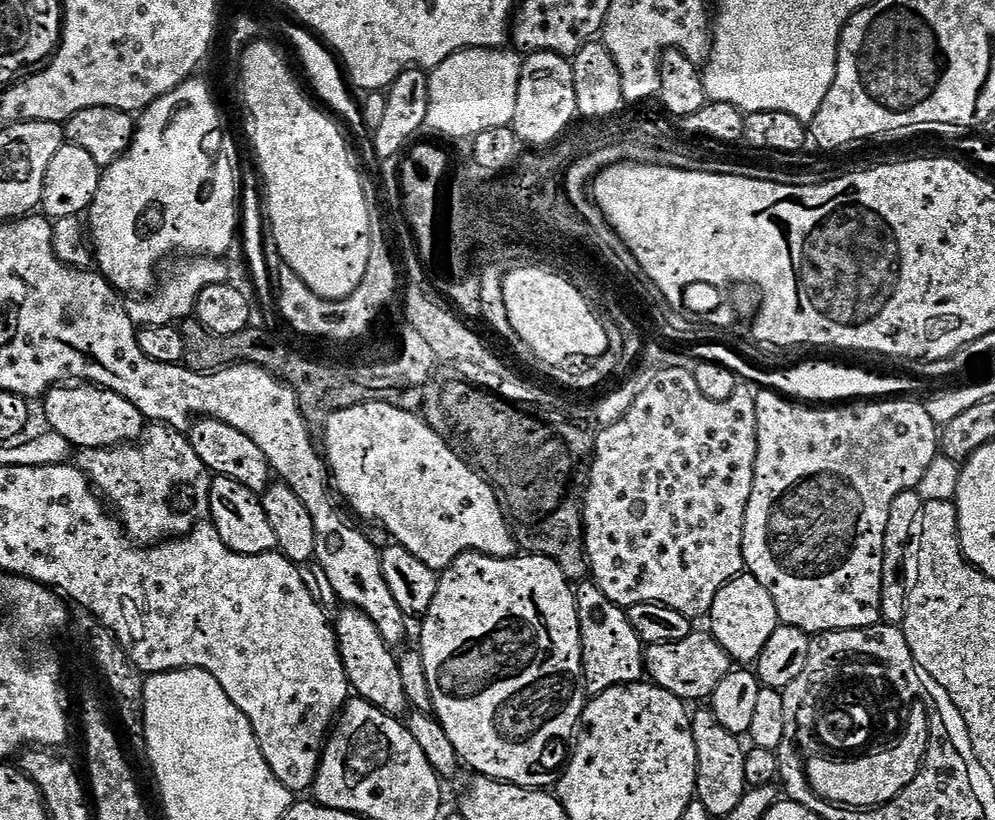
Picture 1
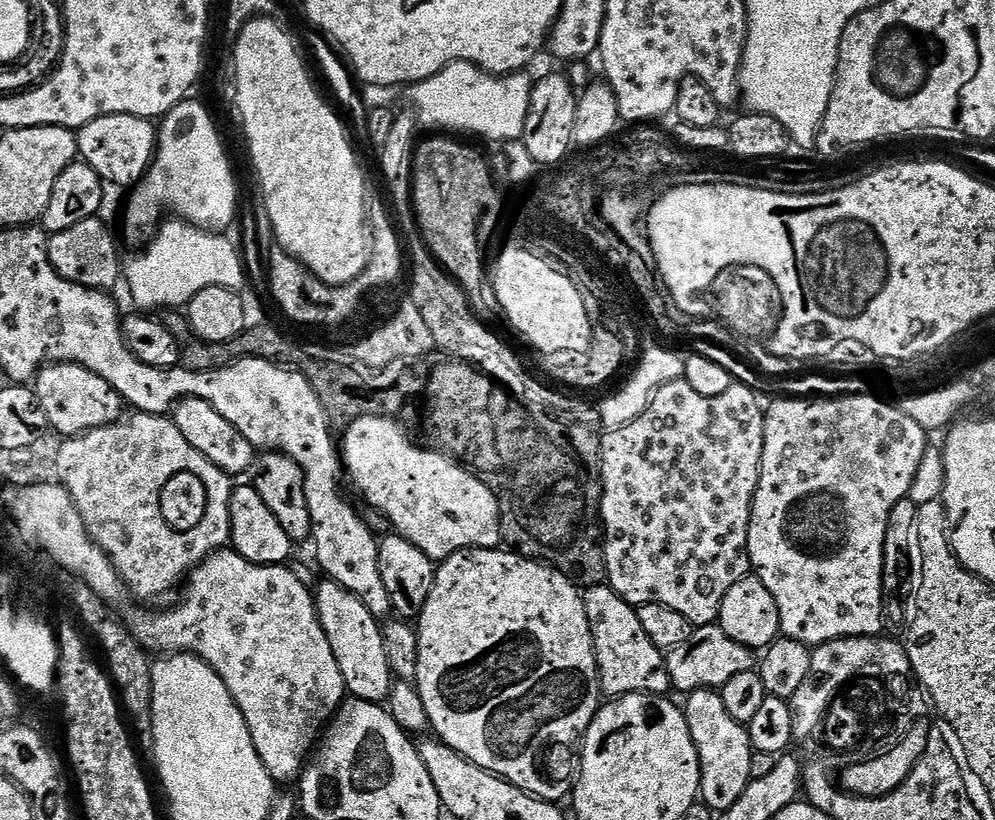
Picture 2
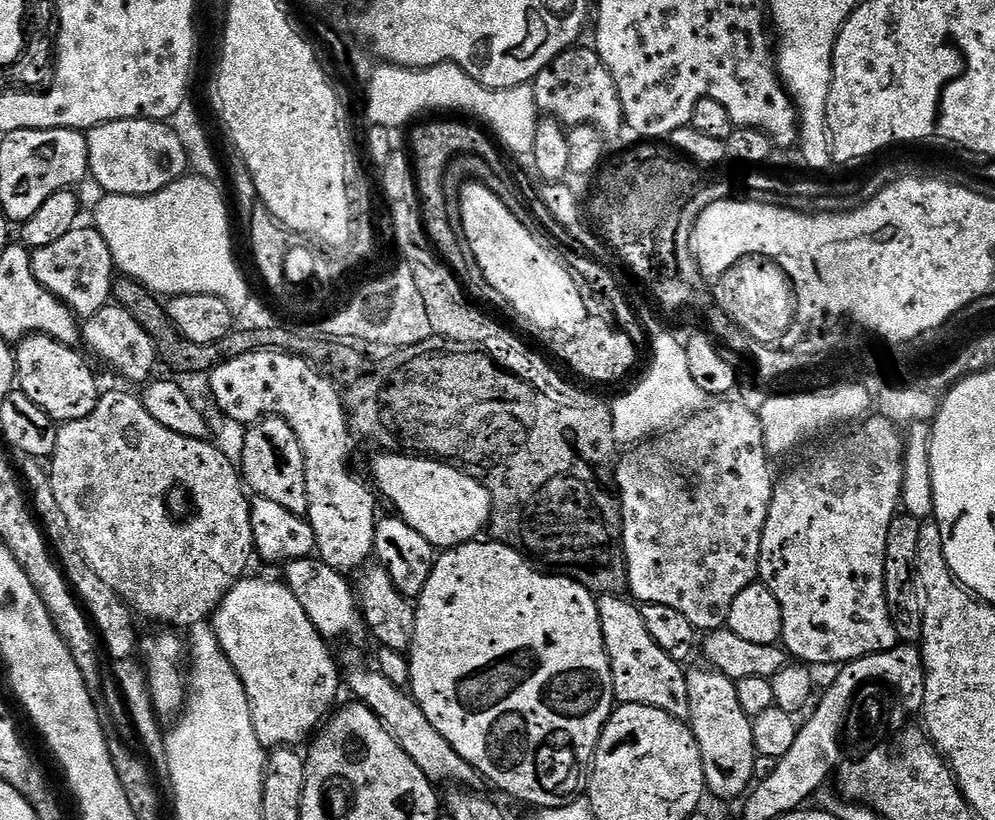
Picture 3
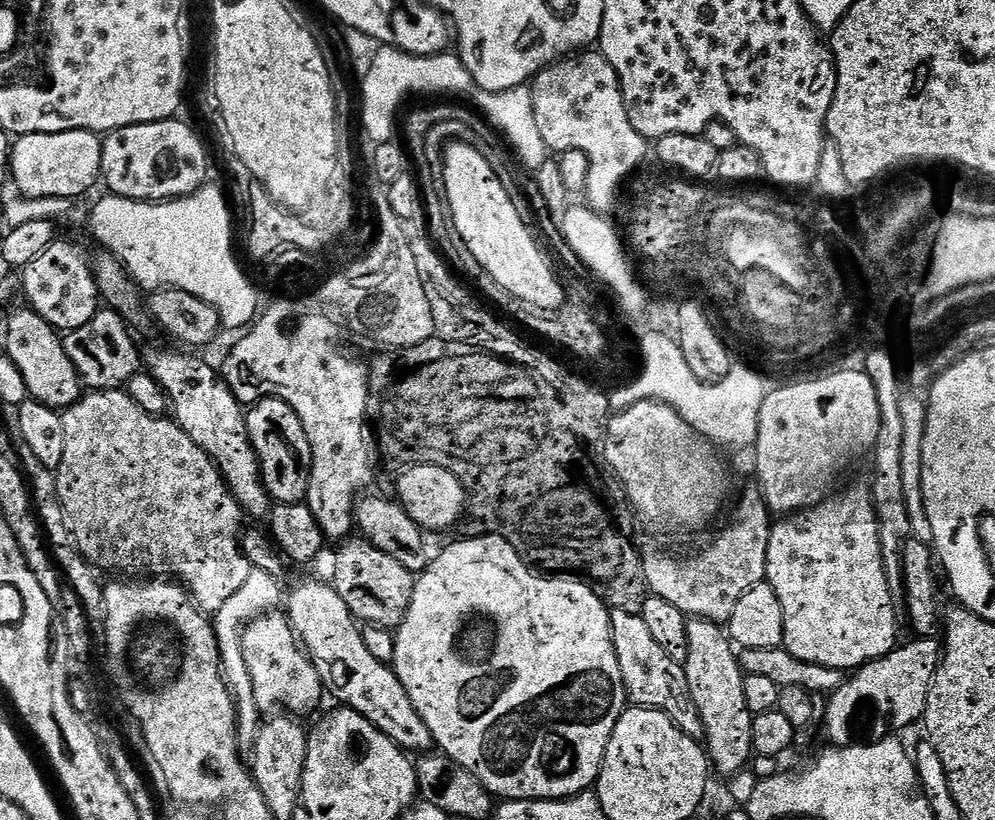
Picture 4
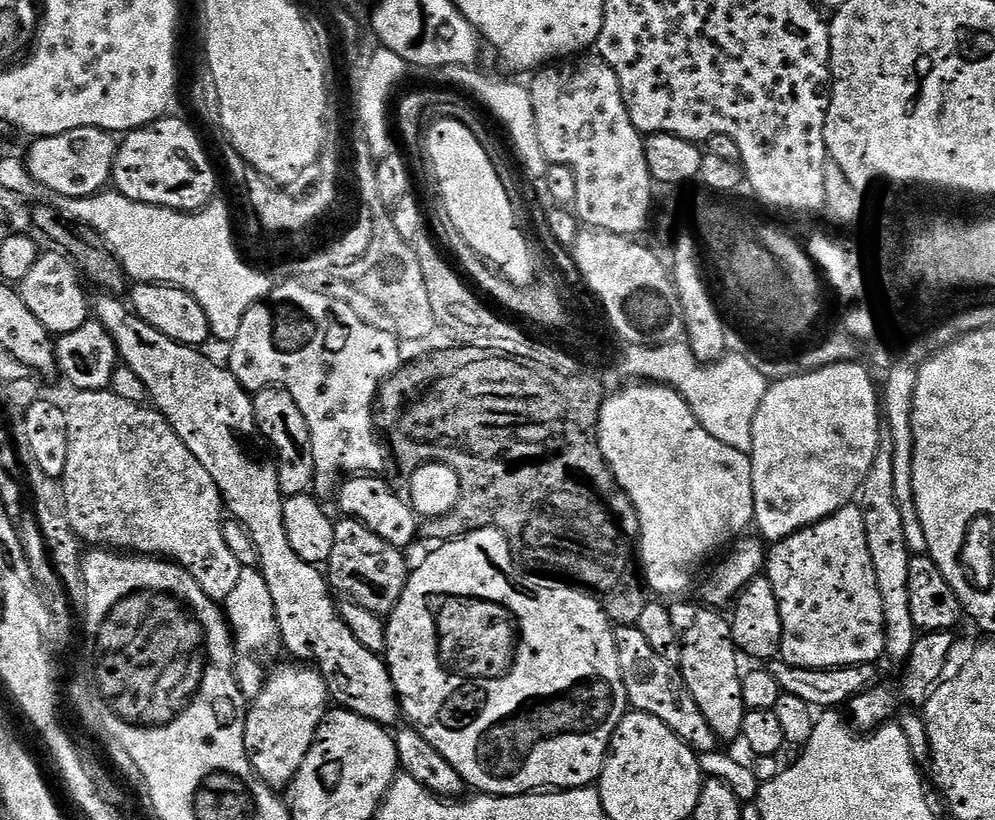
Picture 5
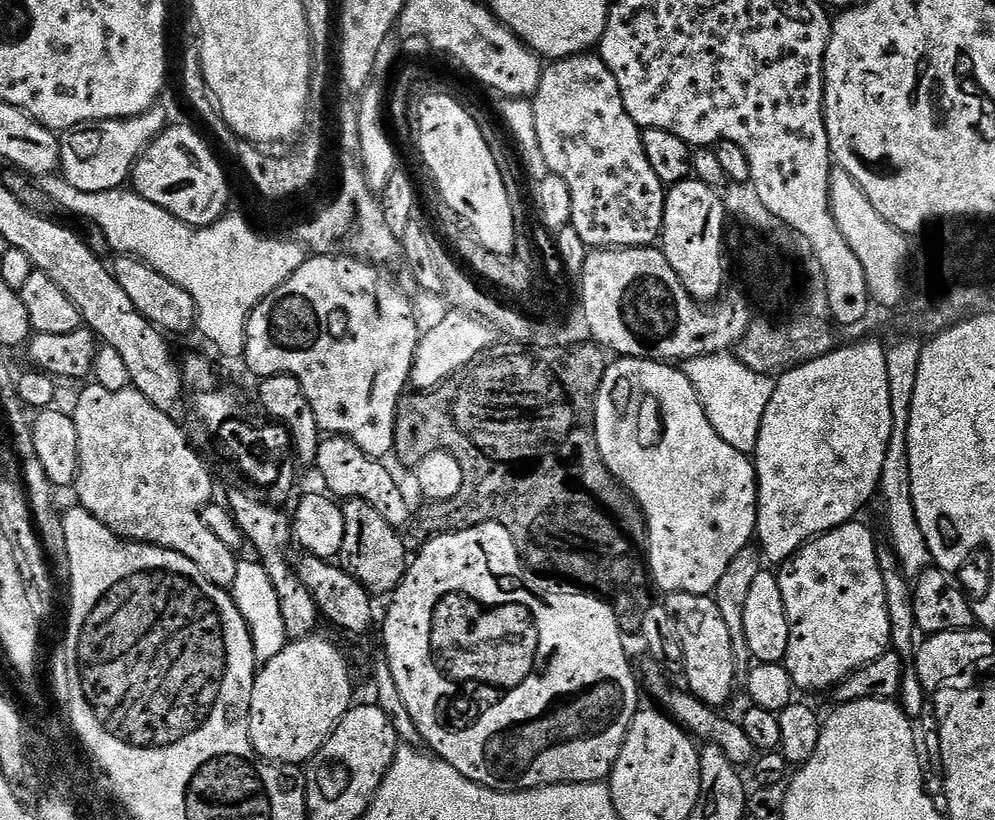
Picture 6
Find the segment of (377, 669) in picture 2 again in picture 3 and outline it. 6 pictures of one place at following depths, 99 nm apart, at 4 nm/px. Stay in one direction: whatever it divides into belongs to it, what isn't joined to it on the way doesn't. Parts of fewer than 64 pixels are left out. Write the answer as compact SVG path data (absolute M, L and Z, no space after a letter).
M315 555L288 561L283 565L282 572L283 583L288 585L294 598L298 598L302 610L306 610L310 622L314 622L314 626L325 640L335 642L365 639L364 616L356 605L356 593L345 573L334 570L326 561Z

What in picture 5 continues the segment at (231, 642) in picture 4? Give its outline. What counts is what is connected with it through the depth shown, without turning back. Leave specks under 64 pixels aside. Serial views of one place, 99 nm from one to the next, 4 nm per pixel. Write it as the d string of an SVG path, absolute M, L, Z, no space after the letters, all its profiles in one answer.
M241 571L238 586L234 586L234 594L230 594L226 602L226 615L234 633L236 651L240 653L236 657L236 680L240 684L245 700L251 702L260 696L266 679L266 671L264 672L263 666L256 661L256 656L252 652L264 652L278 640L274 598L270 594L270 586L266 586L264 577L259 571Z

